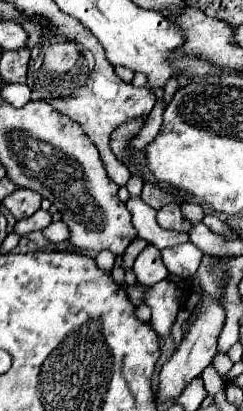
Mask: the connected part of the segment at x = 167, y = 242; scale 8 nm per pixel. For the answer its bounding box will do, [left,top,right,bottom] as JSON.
[126,197,188,249]

